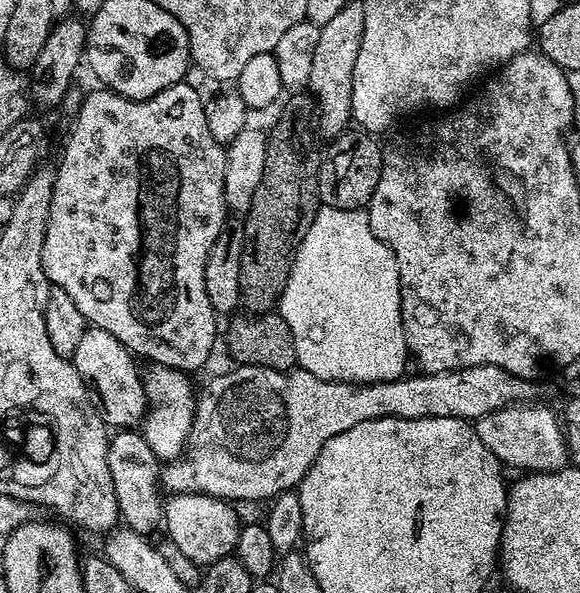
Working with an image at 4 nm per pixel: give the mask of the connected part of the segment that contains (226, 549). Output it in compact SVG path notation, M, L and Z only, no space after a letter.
M175 494L164 502L164 530L170 541L180 548L184 555L201 568L216 560L229 558L238 543L240 521L238 514L227 499L213 498L207 494Z

